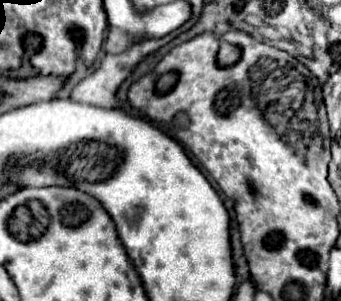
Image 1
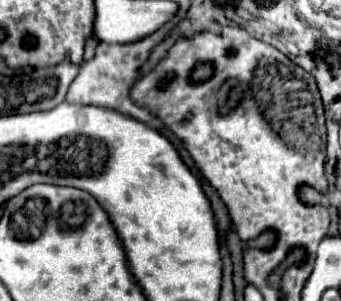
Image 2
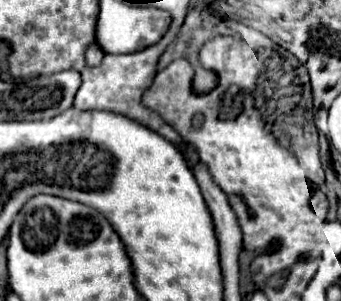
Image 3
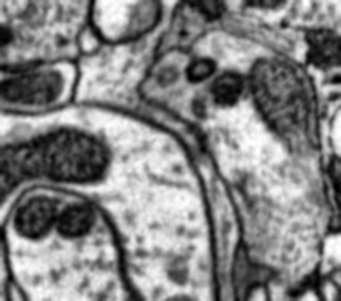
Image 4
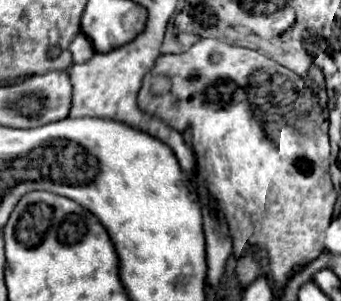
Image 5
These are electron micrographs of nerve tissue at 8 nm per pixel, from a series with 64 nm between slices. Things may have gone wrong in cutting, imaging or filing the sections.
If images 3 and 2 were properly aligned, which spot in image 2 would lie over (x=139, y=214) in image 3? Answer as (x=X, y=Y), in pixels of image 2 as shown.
(x=132, y=198)

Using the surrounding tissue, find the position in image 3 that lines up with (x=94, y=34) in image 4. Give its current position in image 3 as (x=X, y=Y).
(x=97, y=47)

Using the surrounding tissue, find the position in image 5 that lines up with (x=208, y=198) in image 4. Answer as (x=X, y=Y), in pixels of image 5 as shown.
(x=202, y=212)

